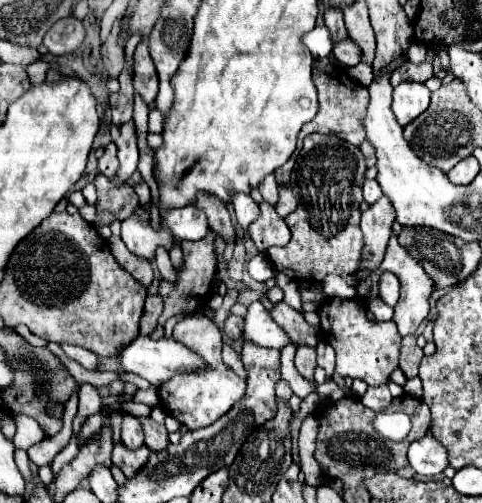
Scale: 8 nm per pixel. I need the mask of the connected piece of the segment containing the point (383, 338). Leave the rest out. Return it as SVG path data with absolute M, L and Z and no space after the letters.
M359 297L353 299L335 299L335 301L323 301L319 307L319 319L321 319L321 335L323 341L327 341L335 353L335 373L341 377L351 379L363 379L367 385L377 387L383 385L389 375L399 367L399 349L401 349L401 335L393 321L369 321L367 319L367 305Z

